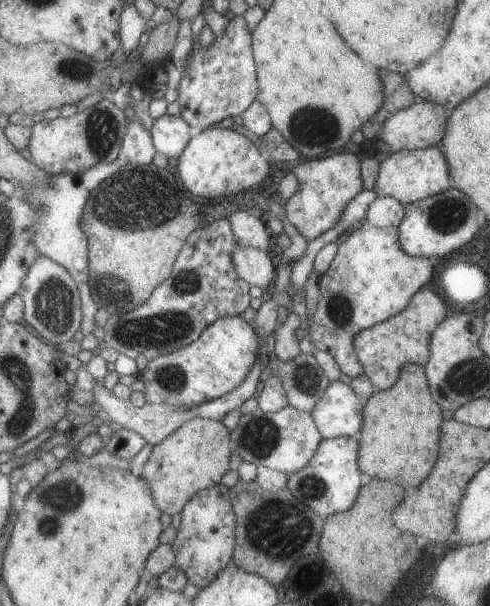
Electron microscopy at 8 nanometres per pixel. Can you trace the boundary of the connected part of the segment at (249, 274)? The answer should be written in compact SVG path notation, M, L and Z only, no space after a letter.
M239 247L232 254L237 274L251 286L259 286L266 294L270 292L276 280L277 270L269 253L253 248Z

